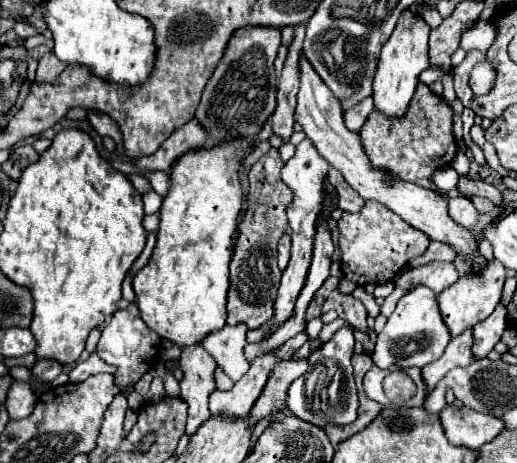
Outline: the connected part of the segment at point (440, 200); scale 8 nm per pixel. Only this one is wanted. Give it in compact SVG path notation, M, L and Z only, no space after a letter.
M304 55L300 57L300 91L298 91L298 103L296 103L294 119L302 125L304 133L314 143L318 153L334 169L338 169L344 175L346 183L362 199L374 199L374 201L386 205L396 215L400 215L412 227L416 227L422 233L426 233L430 239L442 241L442 243L450 243L452 247L456 247L458 255L472 257L472 265L474 267L482 267L482 263L486 263L484 257L476 255L478 243L474 241L472 233L466 231L464 227L460 227L448 215L448 201L446 201L444 195L440 195L440 193L436 195L432 189L426 189L426 187L420 187L416 183L404 181L398 175L392 175L390 171L372 165L372 161L368 159L368 155L366 155L366 151L362 147L360 133L354 133L354 131L350 131L344 125L344 111L342 111L338 99L332 95L332 91L326 87L326 83L318 77L318 73L314 71L314 67L310 65L310 61Z

